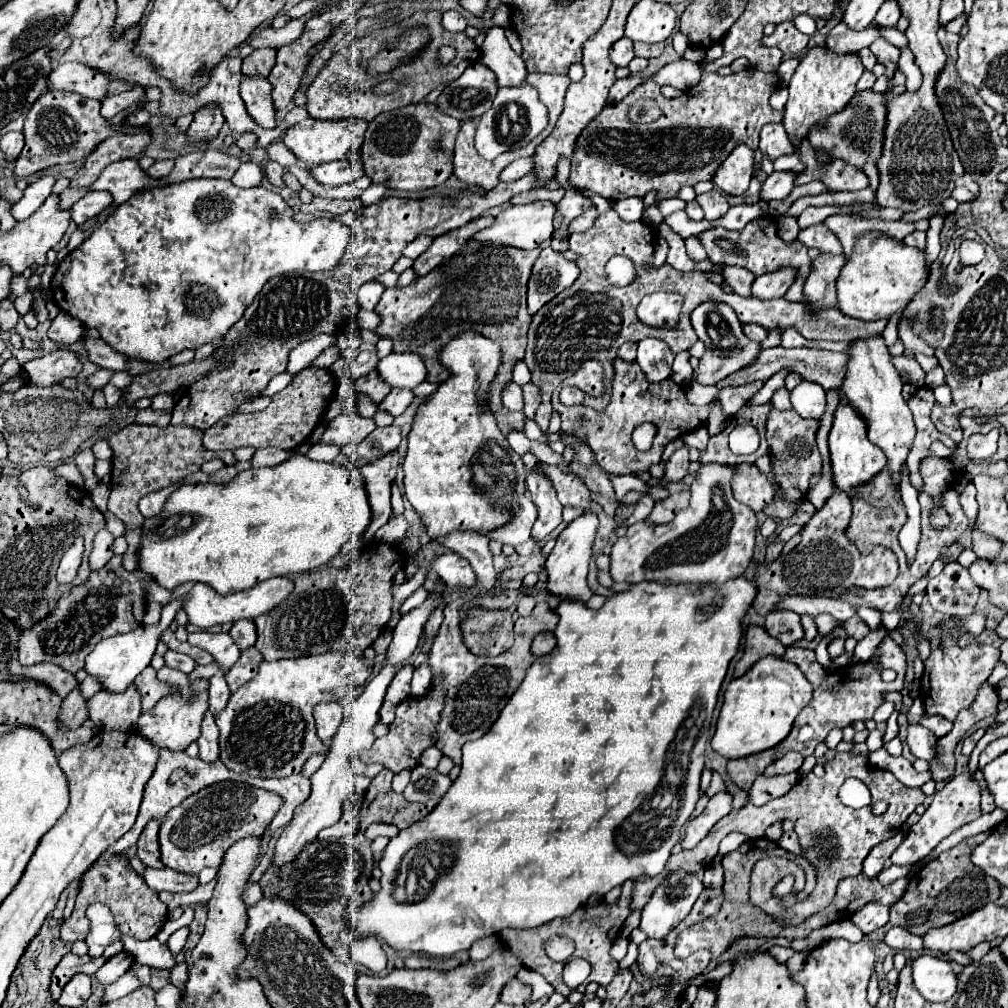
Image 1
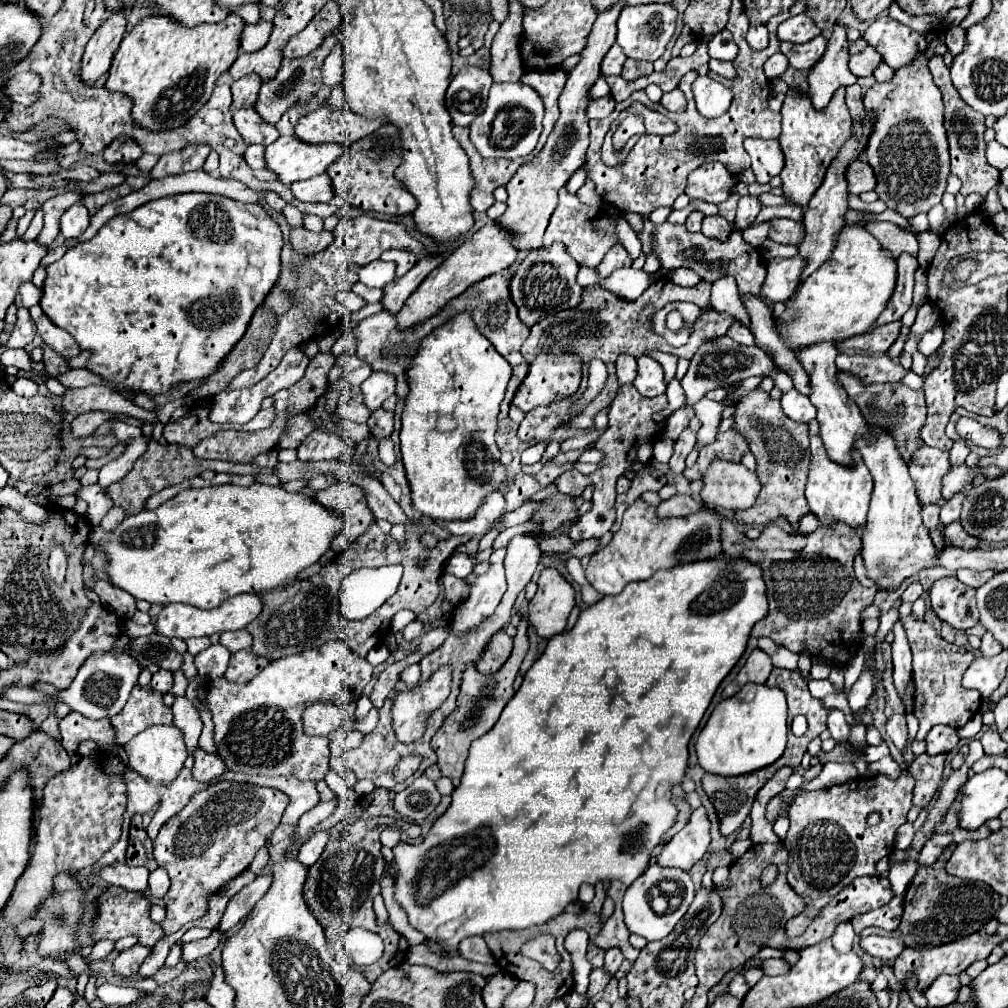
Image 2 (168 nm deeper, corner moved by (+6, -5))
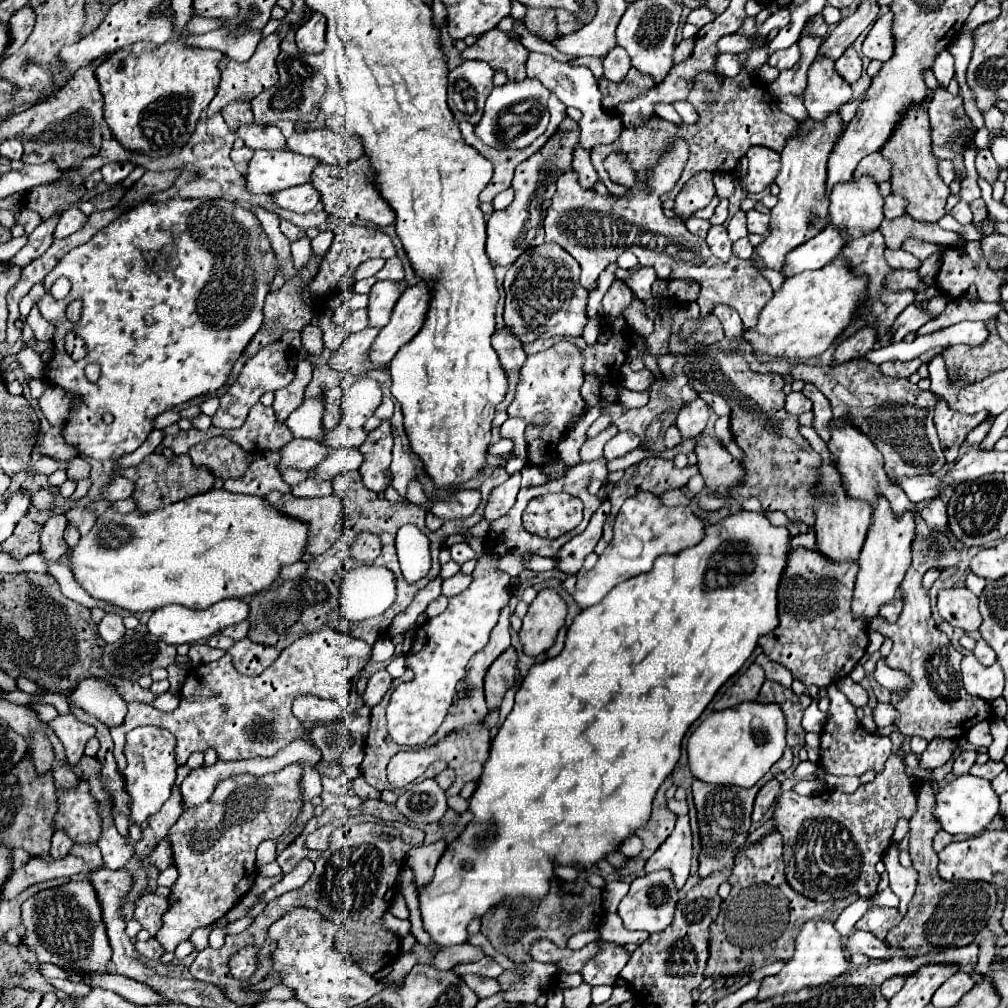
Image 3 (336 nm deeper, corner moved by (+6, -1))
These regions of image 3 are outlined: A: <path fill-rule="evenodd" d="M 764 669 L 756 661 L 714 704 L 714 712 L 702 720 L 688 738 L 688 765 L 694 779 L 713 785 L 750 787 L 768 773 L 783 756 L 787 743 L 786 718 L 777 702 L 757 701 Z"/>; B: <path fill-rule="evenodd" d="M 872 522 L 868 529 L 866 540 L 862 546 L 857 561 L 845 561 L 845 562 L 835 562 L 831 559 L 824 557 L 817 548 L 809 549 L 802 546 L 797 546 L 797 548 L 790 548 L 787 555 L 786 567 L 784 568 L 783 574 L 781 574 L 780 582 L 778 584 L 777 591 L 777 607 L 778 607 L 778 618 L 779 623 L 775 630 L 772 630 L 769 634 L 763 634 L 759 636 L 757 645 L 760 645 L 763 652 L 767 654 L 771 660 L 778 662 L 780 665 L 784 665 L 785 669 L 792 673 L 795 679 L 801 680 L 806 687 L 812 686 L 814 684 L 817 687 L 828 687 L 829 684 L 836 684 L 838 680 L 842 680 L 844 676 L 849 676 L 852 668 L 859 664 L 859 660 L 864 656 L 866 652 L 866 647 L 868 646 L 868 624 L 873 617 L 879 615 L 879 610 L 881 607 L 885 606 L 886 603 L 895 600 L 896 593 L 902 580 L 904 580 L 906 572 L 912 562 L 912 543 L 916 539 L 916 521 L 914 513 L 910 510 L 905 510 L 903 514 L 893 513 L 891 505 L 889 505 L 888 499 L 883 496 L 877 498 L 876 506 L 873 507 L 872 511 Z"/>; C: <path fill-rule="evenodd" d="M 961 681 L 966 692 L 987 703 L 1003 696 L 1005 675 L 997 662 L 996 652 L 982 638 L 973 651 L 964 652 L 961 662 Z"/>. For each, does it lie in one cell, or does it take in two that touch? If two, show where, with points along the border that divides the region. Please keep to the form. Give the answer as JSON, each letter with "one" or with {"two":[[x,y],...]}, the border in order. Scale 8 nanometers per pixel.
{"A":{"two":[[756,699],[741,701],[738,704],[723,709],[714,709]]},"B":{"two":[[857,561],[858,570],[850,604],[851,611],[856,616],[862,617],[867,624]]},"C":{"two":[[973,651],[973,655],[985,665],[994,663],[996,660]]}}

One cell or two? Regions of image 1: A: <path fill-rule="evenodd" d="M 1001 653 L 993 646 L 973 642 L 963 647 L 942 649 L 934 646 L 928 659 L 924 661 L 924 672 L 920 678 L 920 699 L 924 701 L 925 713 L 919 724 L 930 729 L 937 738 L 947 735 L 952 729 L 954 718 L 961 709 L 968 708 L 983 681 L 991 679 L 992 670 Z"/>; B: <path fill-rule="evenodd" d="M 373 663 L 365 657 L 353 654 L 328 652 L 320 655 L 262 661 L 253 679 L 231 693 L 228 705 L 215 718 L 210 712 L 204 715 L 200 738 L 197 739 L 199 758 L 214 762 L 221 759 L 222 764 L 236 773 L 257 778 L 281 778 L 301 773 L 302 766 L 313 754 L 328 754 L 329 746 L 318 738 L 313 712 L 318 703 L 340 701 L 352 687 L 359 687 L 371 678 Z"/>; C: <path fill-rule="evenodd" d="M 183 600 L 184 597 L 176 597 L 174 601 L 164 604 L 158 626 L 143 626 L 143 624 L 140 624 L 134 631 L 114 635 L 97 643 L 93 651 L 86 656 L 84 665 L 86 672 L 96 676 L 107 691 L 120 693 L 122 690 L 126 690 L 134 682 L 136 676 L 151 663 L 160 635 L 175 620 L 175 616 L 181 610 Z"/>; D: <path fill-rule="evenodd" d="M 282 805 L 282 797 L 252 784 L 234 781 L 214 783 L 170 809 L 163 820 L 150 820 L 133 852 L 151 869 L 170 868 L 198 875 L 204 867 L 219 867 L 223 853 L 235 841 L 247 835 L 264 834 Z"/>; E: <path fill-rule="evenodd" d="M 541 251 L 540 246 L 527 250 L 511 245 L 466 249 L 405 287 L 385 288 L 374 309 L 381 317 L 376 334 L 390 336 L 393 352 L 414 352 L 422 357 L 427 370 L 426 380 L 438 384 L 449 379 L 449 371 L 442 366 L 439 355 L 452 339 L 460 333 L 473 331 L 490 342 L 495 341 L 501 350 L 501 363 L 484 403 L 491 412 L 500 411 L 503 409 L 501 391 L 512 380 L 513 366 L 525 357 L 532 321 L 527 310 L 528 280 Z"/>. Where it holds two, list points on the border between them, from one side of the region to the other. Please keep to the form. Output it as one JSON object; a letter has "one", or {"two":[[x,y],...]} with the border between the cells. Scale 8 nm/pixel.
{"A":{"two":[[925,713],[938,714],[952,722]]},"B":{"two":[[215,718],[214,722],[218,730],[219,758]]},"C":"one","D":{"two":[[161,820],[158,830],[158,842],[160,859],[165,867]]},"E":"one"}

